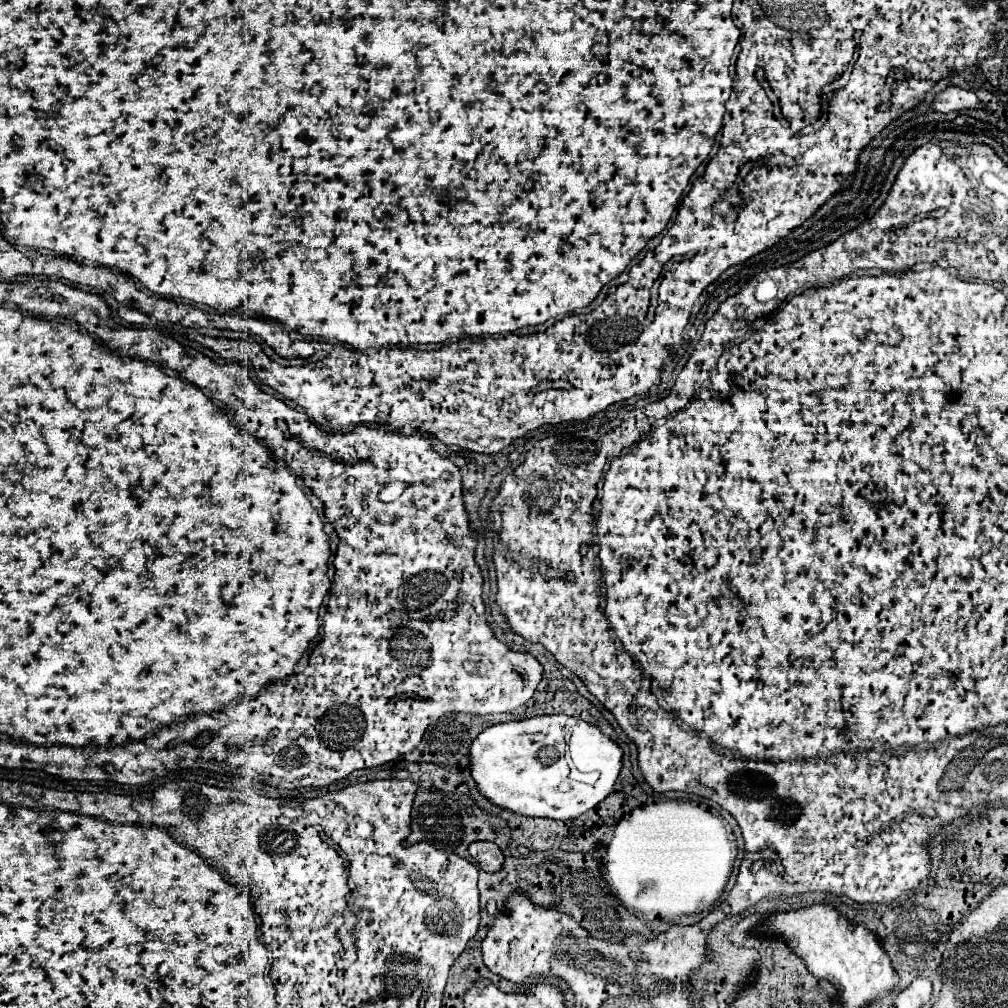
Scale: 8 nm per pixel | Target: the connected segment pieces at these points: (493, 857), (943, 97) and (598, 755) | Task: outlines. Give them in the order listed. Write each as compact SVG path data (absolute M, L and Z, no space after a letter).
M474 842L470 844L470 854L486 872L498 872L504 866L504 854L494 842Z
M948 86L934 102L934 110L948 114L948 112L956 112L956 110L964 110L964 108L972 108L972 110L984 110L984 104L976 98L974 92L970 90L962 90L956 86Z
M566 714L534 716L486 728L470 748L478 790L500 808L554 820L572 820L598 806L622 770L622 748L598 726Z

